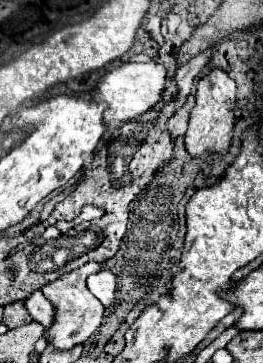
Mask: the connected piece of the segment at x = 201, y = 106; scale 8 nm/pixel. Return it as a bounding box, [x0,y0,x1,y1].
[184,70,236,156]

